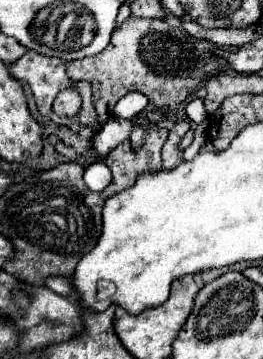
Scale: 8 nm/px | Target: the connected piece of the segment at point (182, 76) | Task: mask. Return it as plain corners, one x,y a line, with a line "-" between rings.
128,17
114,29
112,41
102,53
68,63
66,73
76,81
84,79
92,85
92,103
102,127
110,119
110,103
114,107
130,91
144,93
158,109
180,109
194,89
204,85
208,75
230,69
224,59
212,55
214,49
216,45
176,29
170,21

